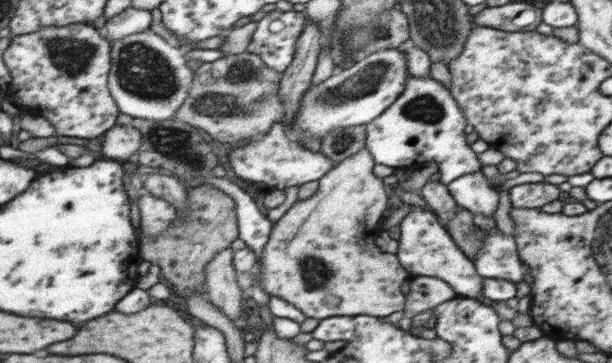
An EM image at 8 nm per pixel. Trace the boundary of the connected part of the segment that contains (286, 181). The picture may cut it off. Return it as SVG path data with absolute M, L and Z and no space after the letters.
M283 122L272 124L263 139L253 140L243 147L233 149L229 155L229 160L235 174L241 180L257 184L264 183L281 191L309 182L319 182L336 165L321 151L313 152L290 140L287 137Z

